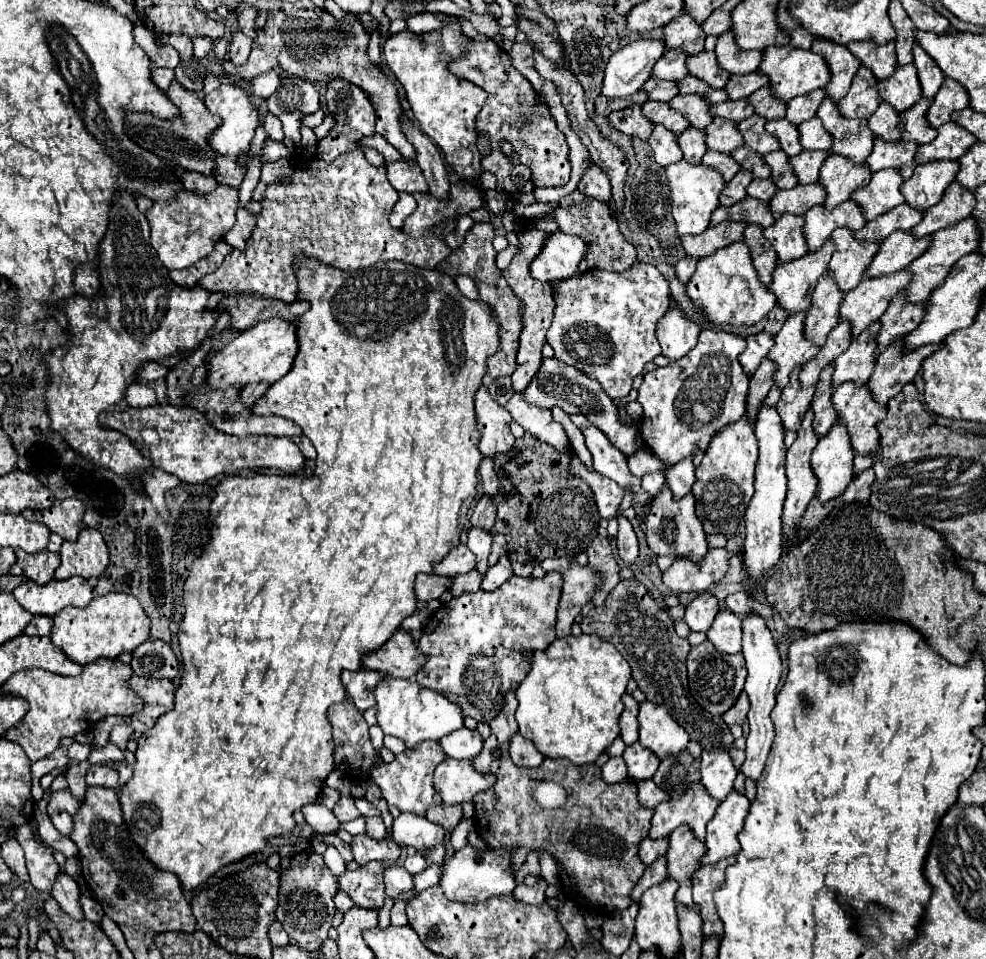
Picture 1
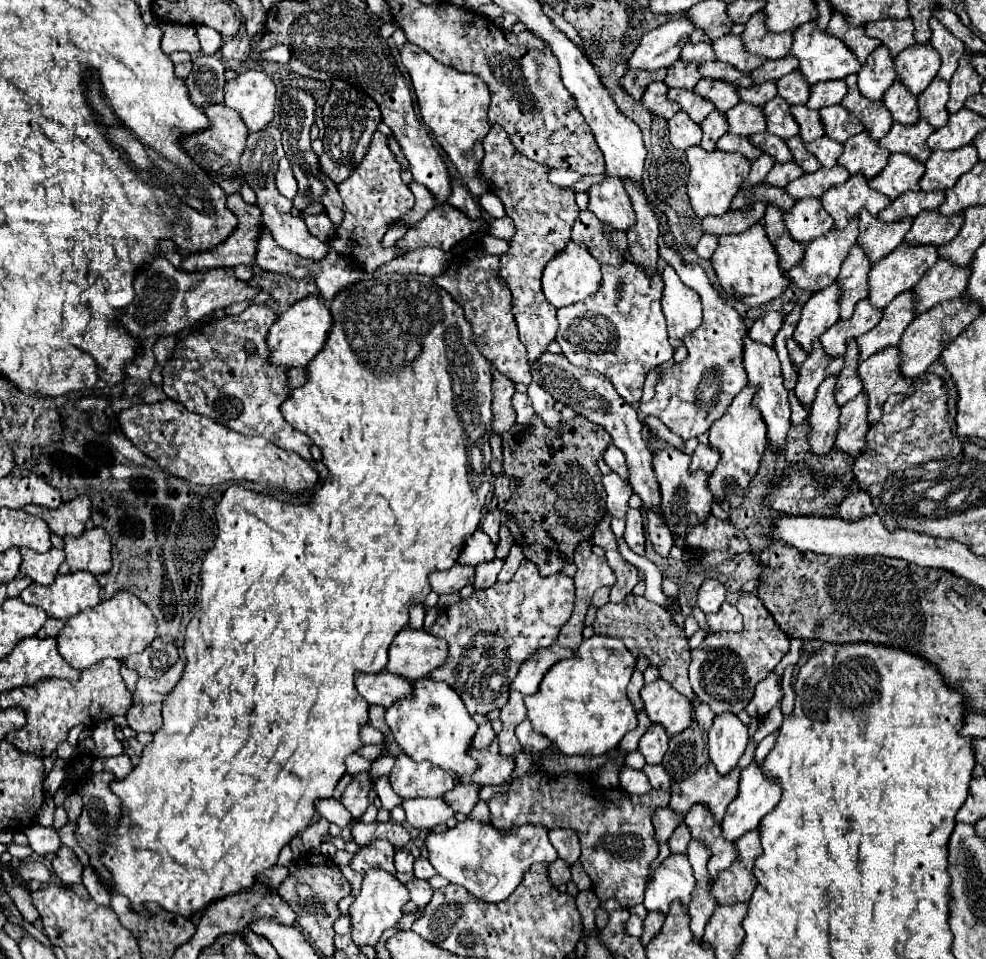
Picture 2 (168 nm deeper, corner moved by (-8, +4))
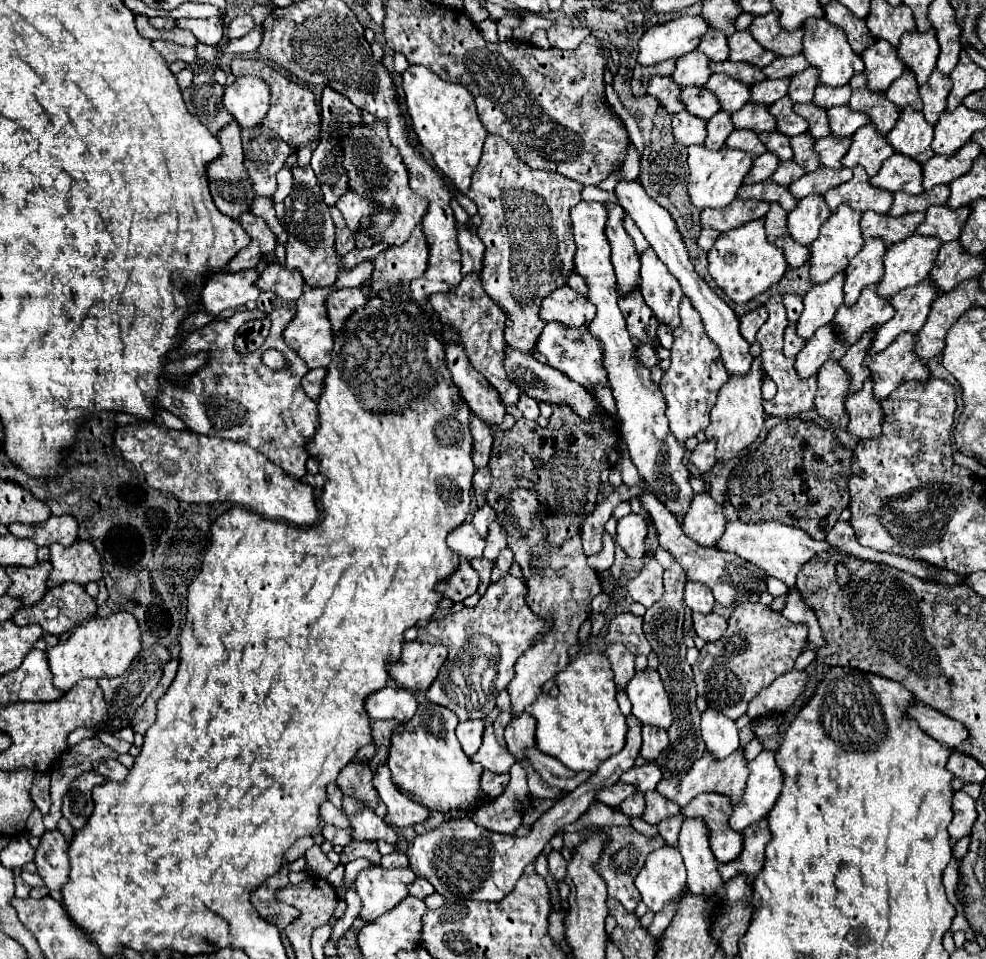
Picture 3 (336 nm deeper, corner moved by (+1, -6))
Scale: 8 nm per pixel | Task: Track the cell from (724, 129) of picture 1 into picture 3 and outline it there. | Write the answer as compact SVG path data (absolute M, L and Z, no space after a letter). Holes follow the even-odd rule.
M753 102L737 110L737 114L733 114L731 120L735 130L753 130L757 134L773 130L773 118L769 118L767 106L753 106Z

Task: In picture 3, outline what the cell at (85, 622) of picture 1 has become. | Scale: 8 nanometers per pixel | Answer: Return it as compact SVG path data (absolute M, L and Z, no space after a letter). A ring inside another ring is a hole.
M117 610L107 618L93 616L59 638L59 644L47 650L49 668L53 672L53 686L67 692L83 678L113 678L123 674L133 658L141 652L141 632L133 614Z

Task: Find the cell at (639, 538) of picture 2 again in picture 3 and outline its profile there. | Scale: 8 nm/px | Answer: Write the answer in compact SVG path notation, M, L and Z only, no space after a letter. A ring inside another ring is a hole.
M627 514L617 522L615 542L617 542L617 546L621 546L625 550L625 554L629 558L641 560L643 552L645 552L645 546L643 546L645 534L647 534L645 518L641 514Z

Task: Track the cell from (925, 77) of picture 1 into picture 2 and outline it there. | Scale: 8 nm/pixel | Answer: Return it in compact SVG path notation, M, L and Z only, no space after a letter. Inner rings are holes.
M936 16L930 18L930 28L932 28L930 42L942 56L942 66L938 70L938 76L942 80L950 80L952 74L956 72L956 68L958 68L960 56L966 52L966 46L948 28L944 28L942 22Z

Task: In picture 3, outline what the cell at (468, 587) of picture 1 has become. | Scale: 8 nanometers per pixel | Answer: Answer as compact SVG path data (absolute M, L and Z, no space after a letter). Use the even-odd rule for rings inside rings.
M477 558L477 560L471 562L471 566L477 570L479 580L481 580L479 582L479 588L477 588L477 594L483 596L485 590L487 590L487 586L489 586L489 576L491 576L491 570L493 570L493 562L489 562L485 558Z

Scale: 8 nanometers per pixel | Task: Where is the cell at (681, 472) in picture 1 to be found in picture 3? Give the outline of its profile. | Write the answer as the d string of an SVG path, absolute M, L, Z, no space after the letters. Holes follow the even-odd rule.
M701 442L691 452L691 464L699 468L701 474L707 474L715 464L715 444L713 442Z

